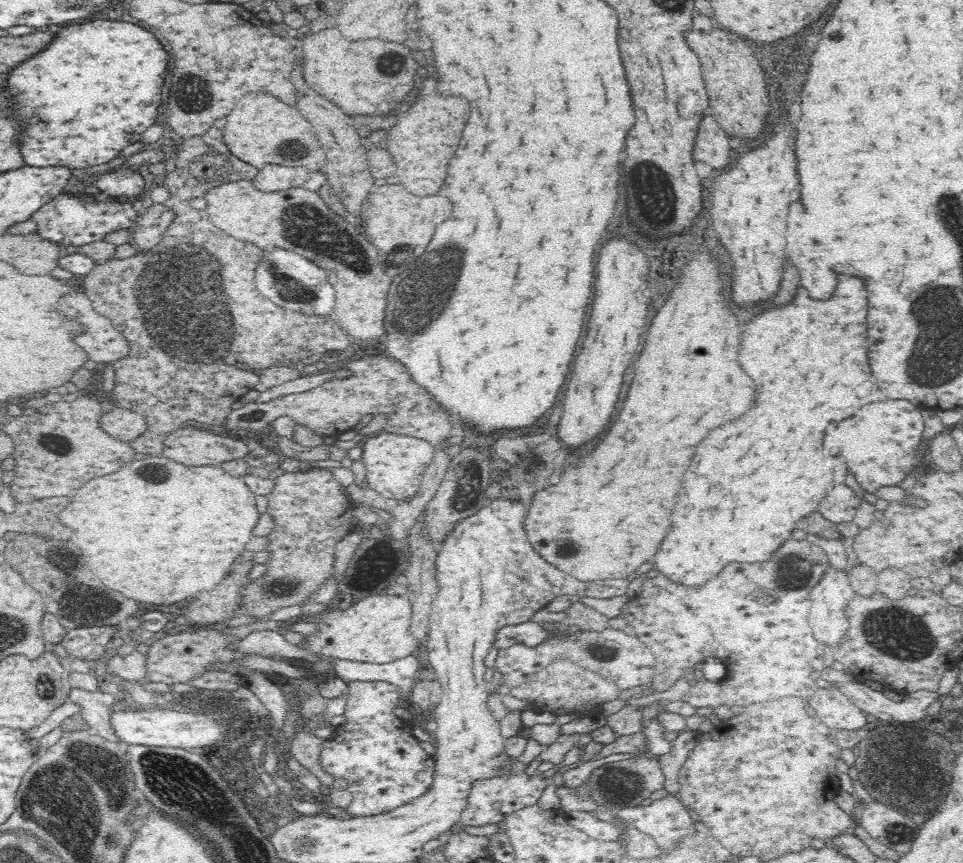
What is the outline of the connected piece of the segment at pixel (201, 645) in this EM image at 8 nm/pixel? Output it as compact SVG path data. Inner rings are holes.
M185 630L181 633L166 635L160 640L156 640L149 647L146 654L146 677L154 682L164 682L164 684L186 683L196 676L200 676L202 672L206 672L206 666L214 664L214 662L226 662L226 660L234 660L234 658L242 658L244 653L238 651L227 650L231 643L237 638L232 635L221 634L218 630Z

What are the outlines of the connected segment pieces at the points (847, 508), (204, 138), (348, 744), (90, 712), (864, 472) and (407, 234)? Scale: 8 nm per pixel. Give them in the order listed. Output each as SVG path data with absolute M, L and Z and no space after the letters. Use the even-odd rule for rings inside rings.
M838 484L820 502L820 512L832 523L851 522L861 505L861 497L848 486Z
M210 127L203 135L185 139L175 162L169 163L168 168L163 181L168 197L163 203L174 212L174 220L162 233L161 240L151 250L143 251L143 254L97 262L84 279L78 282L86 296L93 302L97 312L110 318L114 328L122 332L128 340L130 345L128 355L113 362L115 387L112 394L116 398L116 406L128 407L146 419L154 442L154 448L150 452L154 455L162 454L167 434L174 431L176 425L180 423L188 422L206 428L209 426L219 428L224 424L224 418L232 410L231 404L256 386L260 369L272 368L276 362L288 364L306 362L324 352L342 351L352 343L331 315L307 315L286 310L258 294L258 290L254 290L254 268L263 250L254 243L240 241L226 234L224 230L208 221L206 213L195 210L190 205L190 200L202 197L206 190L217 187L218 184L251 180L259 172L254 166L239 160L229 152L228 147L224 146L220 129ZM213 160L225 162L228 173L224 176L212 175ZM188 248L196 250L196 254L188 254ZM236 298L248 300L248 304L236 302ZM152 336L156 336L160 344L168 344L168 352L172 352L172 356L180 356L180 360L168 356L154 342ZM224 348L228 348L230 356L228 360L224 358L222 368L229 368L228 372L218 372L220 366L214 368L214 364L192 366L190 362L182 362L182 360L208 360L208 356L212 356L212 360L220 360L220 352L224 352ZM196 368L202 368L202 374L196 374Z
M349 681L346 722L323 742L322 768L335 778L346 778L353 800L346 812L352 817L390 812L422 796L432 784L434 762L424 760L420 741L410 734L411 726L394 714L399 706L399 686L382 681Z
M72 688L68 694L69 701L81 707L81 715L86 724L91 726L94 734L100 735L104 739L112 739L113 743L119 740L112 734L110 727L110 706L117 699L117 696L106 693L100 689L96 692L84 690L82 688Z
M908 400L868 404L860 408L856 416L830 424L824 438L824 448L830 456L840 456L846 462L848 470L856 476L864 490L874 493L884 486L896 486L908 476L908 472L914 472L914 466L919 468L927 459L927 453L920 451L924 432L921 408Z
M390 184L378 186L376 190L368 194L364 205L366 208L363 208L363 212L366 210L366 228L361 228L361 230L366 230L378 254L386 256L388 252L394 250L394 255L392 255L394 261L386 265L385 270L386 275L390 277L395 277L406 270L400 269L400 265L404 268L404 263L415 262L432 240L436 226L452 214L452 204L444 196L422 196L420 198L420 196L406 192L398 184L394 186ZM374 210L384 210L384 214L374 214Z

